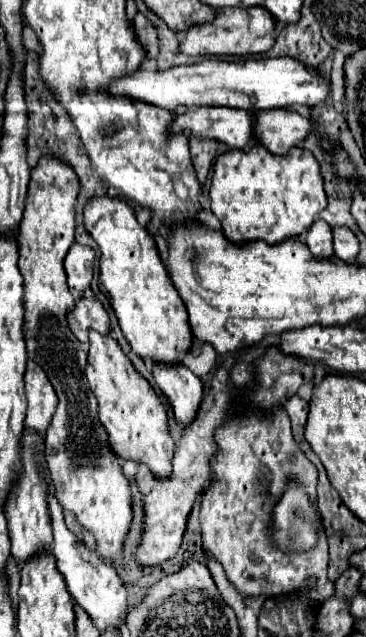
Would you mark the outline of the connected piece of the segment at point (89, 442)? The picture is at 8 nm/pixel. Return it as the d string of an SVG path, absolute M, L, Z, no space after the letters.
M43 156L39 164L31 172L29 182L29 194L27 194L27 206L25 214L19 226L17 234L17 246L19 246L19 270L23 276L23 310L25 310L25 344L27 344L27 356L35 360L51 380L59 404L55 410L55 416L51 418L51 424L45 434L45 458L47 468L51 472L51 480L55 484L55 494L59 498L59 504L67 510L71 510L77 516L77 522L85 526L91 534L97 538L97 552L111 560L115 568L121 568L121 550L123 550L123 538L127 536L129 524L131 524L131 490L125 474L119 468L119 458L111 452L107 446L107 434L97 418L97 402L95 396L85 380L85 366L87 366L87 354L81 346L81 342L73 336L73 332L67 326L67 308L75 306L75 300L67 288L67 276L63 268L63 260L69 252L69 248L75 244L75 202L79 194L79 180L71 166L63 164L61 160L55 160L51 156Z

